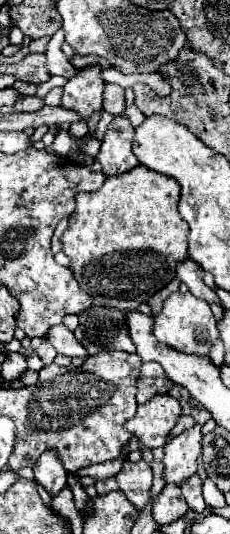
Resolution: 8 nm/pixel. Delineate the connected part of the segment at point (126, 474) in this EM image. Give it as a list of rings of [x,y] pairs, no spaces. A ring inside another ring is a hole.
[[[125,461],[123,463],[123,469],[113,475],[113,477],[107,477],[107,479],[99,479],[95,483],[99,495],[103,493],[109,493],[109,491],[123,491],[127,495],[127,499],[137,507],[137,509],[143,509],[147,507],[149,499],[151,499],[151,467],[145,463],[145,461]]]

